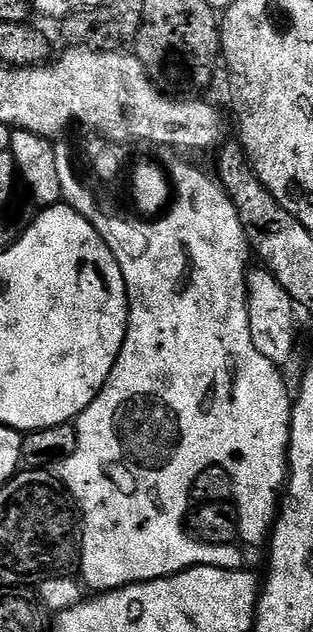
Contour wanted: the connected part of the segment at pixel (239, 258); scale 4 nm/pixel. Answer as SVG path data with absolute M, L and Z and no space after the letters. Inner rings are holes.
M191 162L170 163L172 175L176 178L178 193L177 207L174 214L168 215L167 221L160 223L139 223L125 215L112 217L104 221L98 233L106 241L106 245L114 253L118 265L122 269L122 277L128 290L128 328L122 349L114 361L114 369L104 382L104 388L94 397L94 401L79 419L75 420L76 448L70 458L65 459L58 467L58 478L71 495L73 503L78 508L82 520L82 538L80 540L79 574L84 574L83 582L93 588L96 593L116 591L120 587L129 587L132 583L145 583L161 579L163 575L176 575L186 568L208 567L218 569L241 570L244 566L244 555L237 544L204 543L199 539L190 538L186 530L186 506L184 495L189 494L193 479L209 469L219 469L223 474L232 478L232 494L234 506L240 512L239 542L249 543L256 547L269 538L272 525L276 522L276 513L286 487L288 478L288 442L290 441L290 425L292 424L293 396L288 395L288 387L284 384L285 372L275 363L266 361L258 349L254 349L254 341L250 341L250 321L248 320L248 272L250 270L250 248L248 238L242 229L242 221L225 193L223 187L211 174L203 175ZM189 539L188 551L192 555L184 555L184 542Z

